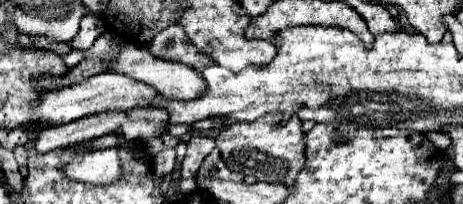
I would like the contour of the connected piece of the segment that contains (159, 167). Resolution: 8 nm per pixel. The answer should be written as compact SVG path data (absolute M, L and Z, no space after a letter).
M164 150L160 154L154 156L154 176L162 178L166 174L170 174L176 166L176 150Z

